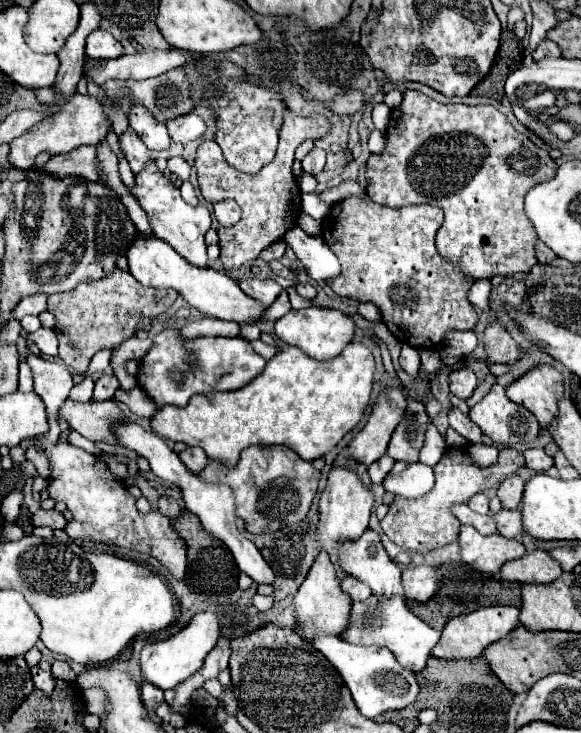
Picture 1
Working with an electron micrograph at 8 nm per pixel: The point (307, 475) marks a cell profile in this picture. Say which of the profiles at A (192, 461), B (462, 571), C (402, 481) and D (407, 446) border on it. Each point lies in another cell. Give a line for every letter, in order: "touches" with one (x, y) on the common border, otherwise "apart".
A: touches (203, 467)
B: apart
C: apart
D: apart

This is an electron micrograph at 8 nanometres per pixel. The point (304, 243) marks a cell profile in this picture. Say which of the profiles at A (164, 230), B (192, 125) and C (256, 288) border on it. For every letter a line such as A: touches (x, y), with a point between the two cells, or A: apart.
A: apart
B: apart
C: apart

